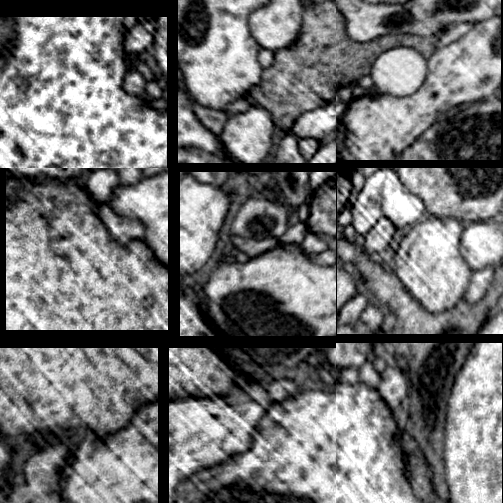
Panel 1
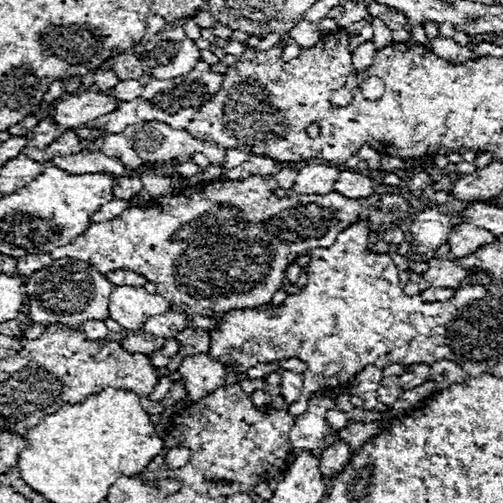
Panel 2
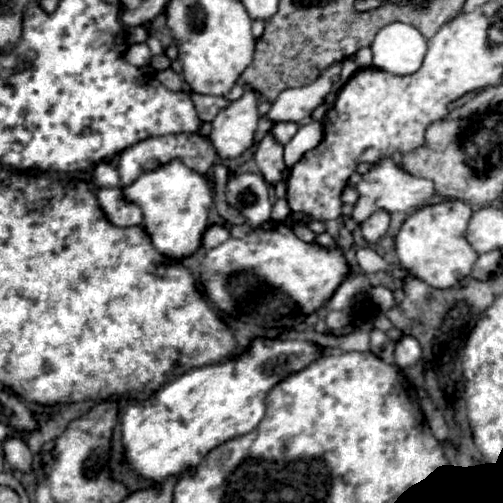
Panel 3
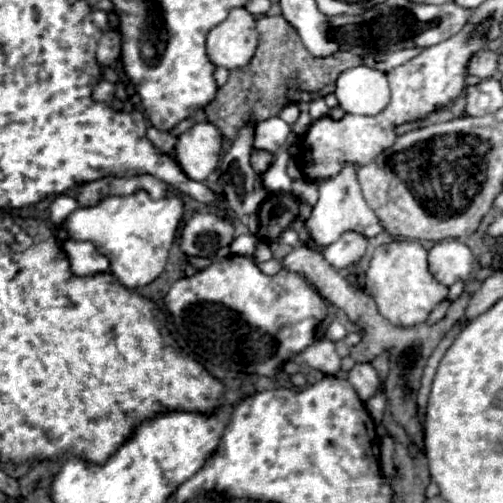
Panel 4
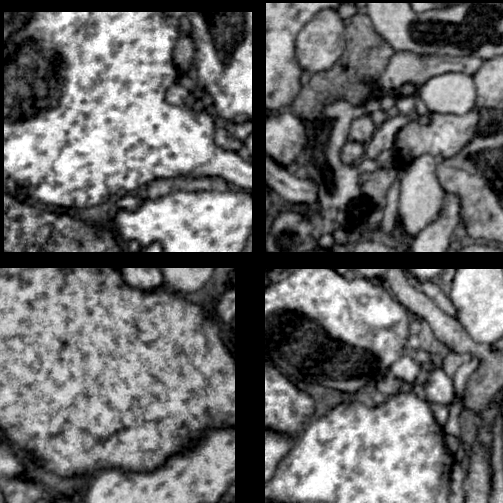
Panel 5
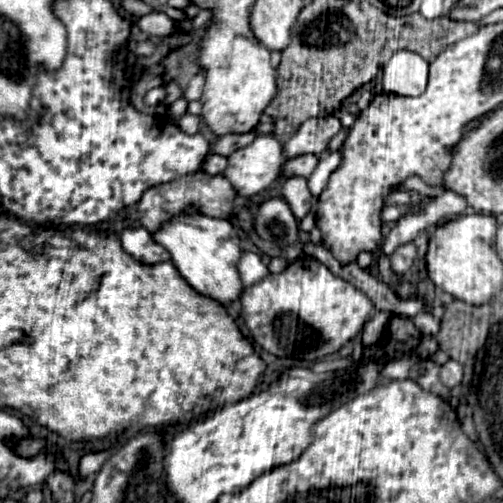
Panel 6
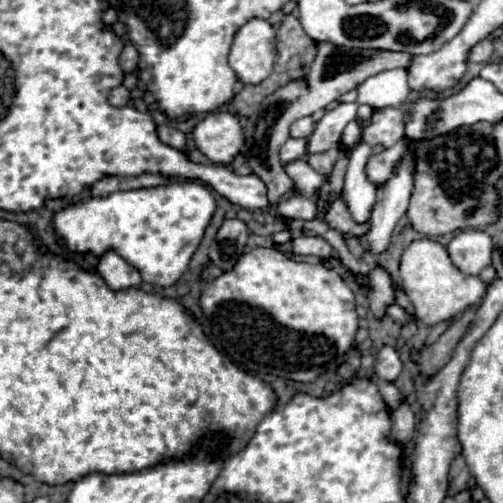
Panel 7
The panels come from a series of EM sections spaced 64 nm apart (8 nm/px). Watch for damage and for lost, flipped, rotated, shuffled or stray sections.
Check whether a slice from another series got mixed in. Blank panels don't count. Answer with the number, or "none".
2

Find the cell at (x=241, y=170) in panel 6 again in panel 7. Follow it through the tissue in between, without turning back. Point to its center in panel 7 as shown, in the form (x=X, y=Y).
(x=220, y=135)

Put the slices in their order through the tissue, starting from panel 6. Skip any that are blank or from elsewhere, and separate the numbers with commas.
6, 3, 1, 4, 5, 7

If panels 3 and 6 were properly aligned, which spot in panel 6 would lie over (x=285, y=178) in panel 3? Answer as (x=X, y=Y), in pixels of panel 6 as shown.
(x=316, y=205)

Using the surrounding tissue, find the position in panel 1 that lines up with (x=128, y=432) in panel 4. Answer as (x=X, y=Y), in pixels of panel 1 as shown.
(x=134, y=419)

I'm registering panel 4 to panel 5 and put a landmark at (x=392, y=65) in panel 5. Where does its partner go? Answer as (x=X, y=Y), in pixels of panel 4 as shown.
(x=306, y=67)

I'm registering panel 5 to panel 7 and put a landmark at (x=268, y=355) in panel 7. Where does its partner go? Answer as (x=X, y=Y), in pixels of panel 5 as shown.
(x=317, y=367)

